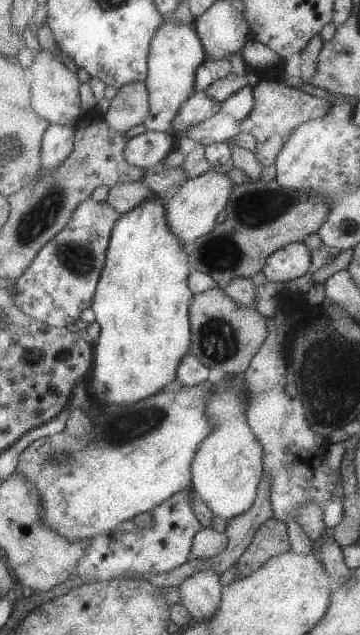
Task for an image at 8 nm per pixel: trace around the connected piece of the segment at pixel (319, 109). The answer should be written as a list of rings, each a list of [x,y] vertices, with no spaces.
[[[267,77],[257,78],[254,88],[255,108],[244,120],[244,126],[259,143],[255,154],[262,167],[275,166],[278,156],[290,141],[293,133],[309,121],[325,118],[334,106],[328,100],[310,96],[296,88],[282,86],[279,80],[271,80]]]

